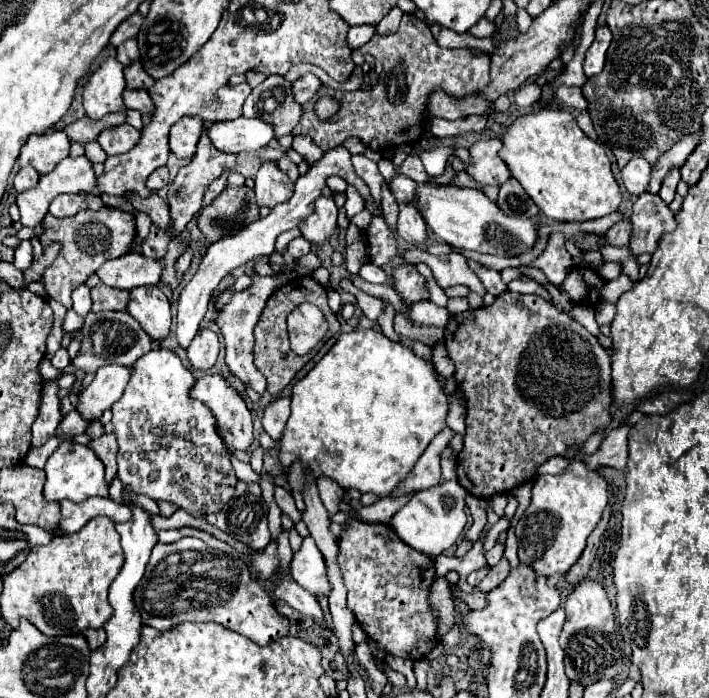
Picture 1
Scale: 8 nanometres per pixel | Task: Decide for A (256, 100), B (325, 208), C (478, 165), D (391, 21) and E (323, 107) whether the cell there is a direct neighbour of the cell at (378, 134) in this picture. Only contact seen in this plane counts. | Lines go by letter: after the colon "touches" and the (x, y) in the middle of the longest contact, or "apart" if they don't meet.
A: touches (299, 118)
B: apart
C: apart
D: touches (392, 33)
E: touches (333, 114)

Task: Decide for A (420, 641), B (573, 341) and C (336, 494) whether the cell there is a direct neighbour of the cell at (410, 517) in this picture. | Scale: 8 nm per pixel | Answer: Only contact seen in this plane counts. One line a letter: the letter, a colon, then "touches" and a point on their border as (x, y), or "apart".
A: touches (407, 544)
B: touches (462, 485)
C: apart

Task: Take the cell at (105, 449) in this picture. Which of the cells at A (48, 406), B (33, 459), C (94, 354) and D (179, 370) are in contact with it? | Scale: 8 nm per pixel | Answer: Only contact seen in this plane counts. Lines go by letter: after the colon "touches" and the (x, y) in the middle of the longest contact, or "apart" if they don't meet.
A: apart
B: apart
C: apart
D: touches (117, 452)

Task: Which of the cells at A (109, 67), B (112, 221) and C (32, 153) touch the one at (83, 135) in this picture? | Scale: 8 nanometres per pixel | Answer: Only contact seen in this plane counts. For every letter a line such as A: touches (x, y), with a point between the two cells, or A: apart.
A: touches (95, 118)
B: apart
C: touches (66, 134)

